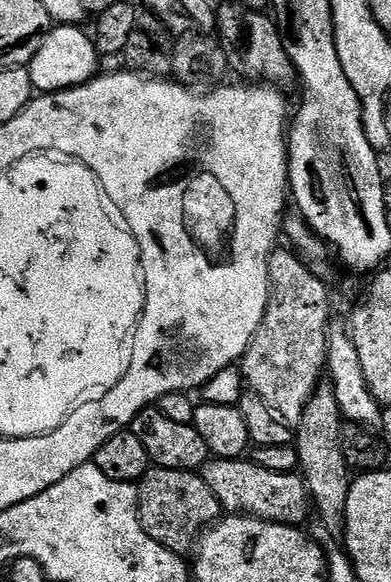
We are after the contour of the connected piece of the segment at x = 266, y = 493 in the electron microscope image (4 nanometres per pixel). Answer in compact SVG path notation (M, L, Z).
M208 459L201 470L209 491L217 495L220 510L231 515L259 517L263 521L277 521L280 525L306 526L313 506L307 485L298 472L282 473L261 467L254 459Z

